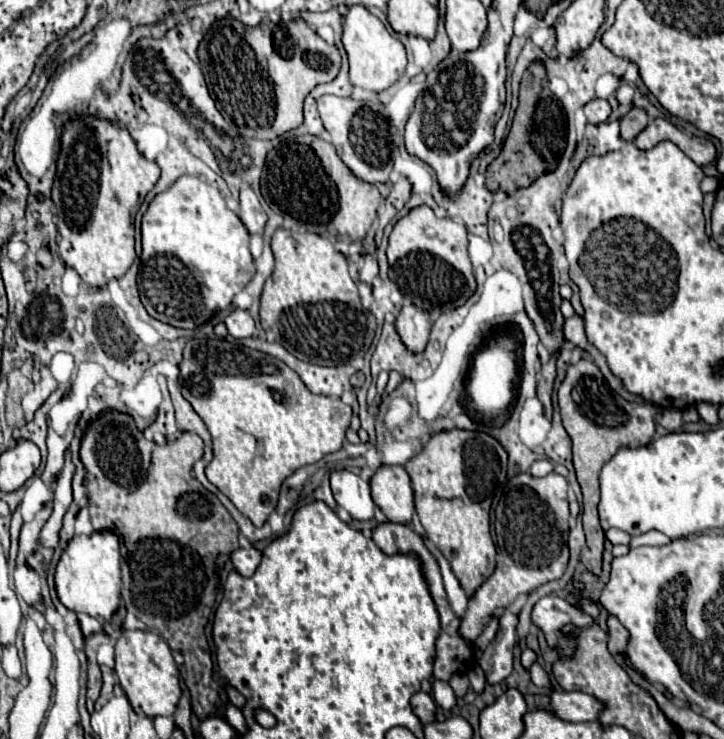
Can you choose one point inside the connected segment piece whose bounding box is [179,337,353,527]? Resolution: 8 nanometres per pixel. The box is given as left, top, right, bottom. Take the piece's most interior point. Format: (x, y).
(260, 437)

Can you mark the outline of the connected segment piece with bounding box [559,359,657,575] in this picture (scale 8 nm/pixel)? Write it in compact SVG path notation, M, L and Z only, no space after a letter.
M581 359L577 365L567 369L565 381L559 387L559 407L563 417L563 427L573 441L573 465L577 471L577 481L583 491L583 529L587 543L581 549L581 563L593 575L601 575L601 557L605 533L599 525L597 505L599 505L599 471L601 467L621 449L645 447L655 433L655 413L651 405L637 405L615 393L595 363Z

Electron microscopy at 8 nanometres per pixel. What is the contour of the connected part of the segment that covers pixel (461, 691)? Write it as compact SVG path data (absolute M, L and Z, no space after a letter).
M465 675L463 677L451 677L449 685L453 687L453 691L455 691L457 697L463 697L469 691L469 679Z

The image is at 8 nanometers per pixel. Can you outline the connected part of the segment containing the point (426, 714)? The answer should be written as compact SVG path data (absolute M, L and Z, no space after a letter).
M417 691L413 697L411 697L411 707L415 711L415 715L419 717L421 723L427 723L427 721L433 721L435 717L435 711L437 711L437 705L435 701L431 699L429 693L423 693L423 691Z

